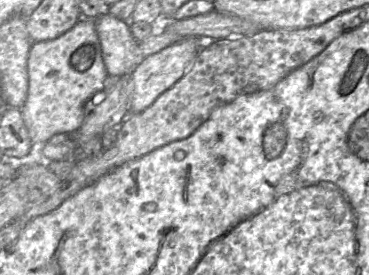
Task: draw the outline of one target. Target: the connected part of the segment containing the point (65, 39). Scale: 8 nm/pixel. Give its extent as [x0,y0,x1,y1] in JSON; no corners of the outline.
[21,17,107,145]

